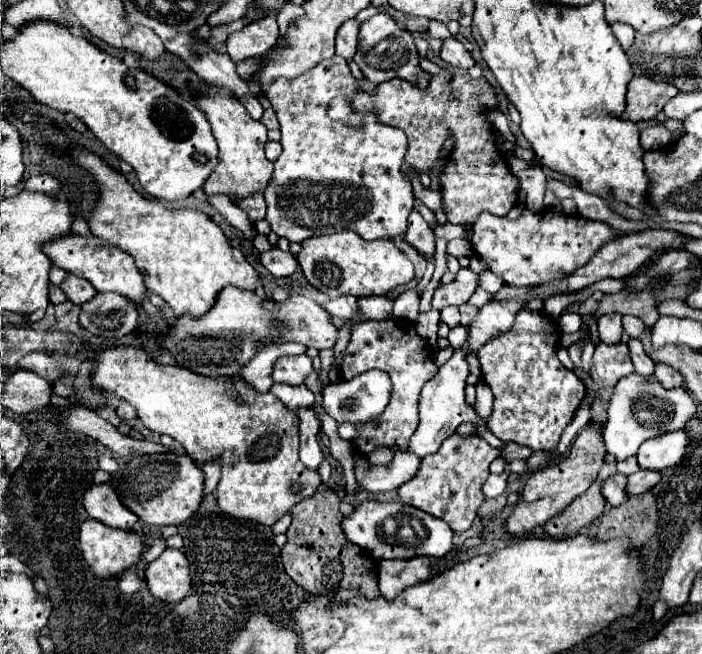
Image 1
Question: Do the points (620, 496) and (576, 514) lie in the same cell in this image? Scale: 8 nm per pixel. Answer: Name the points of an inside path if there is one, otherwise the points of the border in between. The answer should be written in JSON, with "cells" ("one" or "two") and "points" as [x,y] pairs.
{"cells":"two","points":[[607,508],[606,501],[603,499],[601,491],[602,482],[608,476],[613,476],[617,473]]}

